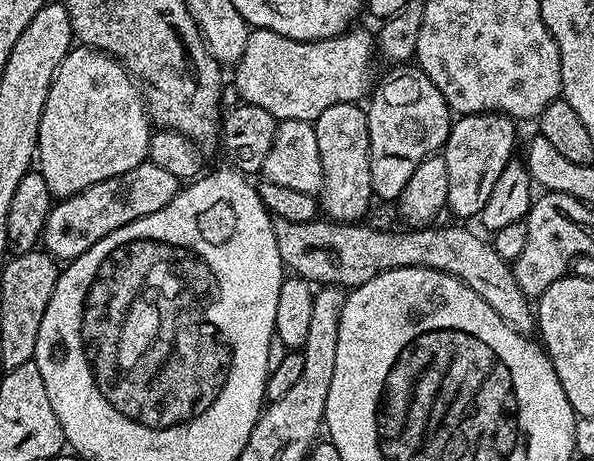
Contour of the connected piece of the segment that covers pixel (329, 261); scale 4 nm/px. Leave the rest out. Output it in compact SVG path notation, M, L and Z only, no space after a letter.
M282 217L273 222L275 239L279 243L279 255L281 263L290 274L296 275L300 280L316 283L318 286L336 285L338 287L356 287L367 283L367 279L375 279L383 271L391 271L399 267L423 267L424 269L435 269L443 271L452 277L458 277L487 307L495 311L522 335L529 335L535 329L535 309L531 299L519 287L515 281L513 267L510 262L505 261L495 251L495 247L488 240L485 241L477 233L464 229L464 224L445 225L442 229L438 227L413 227L407 233L387 233L383 229L372 229L366 223L338 223L332 219L314 219L303 223L291 223Z

